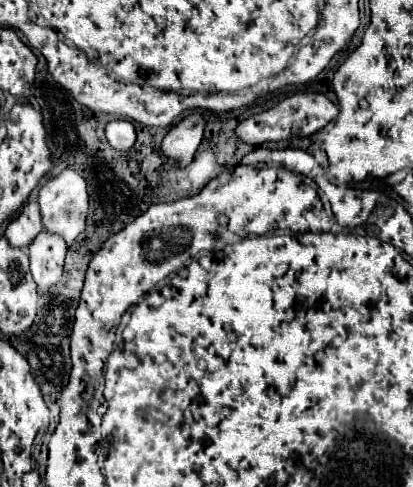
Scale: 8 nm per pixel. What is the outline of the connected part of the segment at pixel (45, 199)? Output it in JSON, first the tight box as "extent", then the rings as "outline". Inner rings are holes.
{"extent":[40,169,88,247],"outline":[[[64,169],[60,175],[52,177],[46,181],[40,189],[40,211],[42,211],[42,223],[44,229],[64,237],[66,245],[70,247],[76,237],[86,229],[86,215],[88,215],[88,191],[86,191],[86,181],[72,169]]]}

